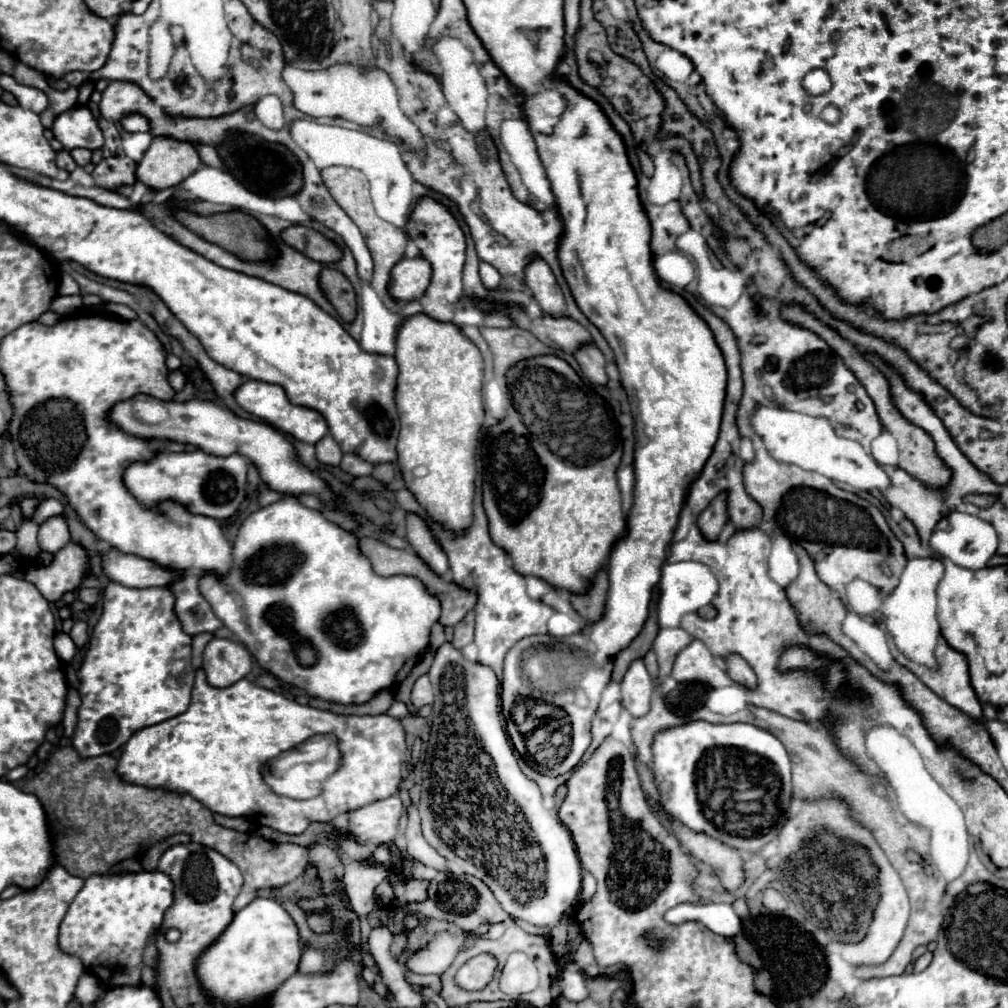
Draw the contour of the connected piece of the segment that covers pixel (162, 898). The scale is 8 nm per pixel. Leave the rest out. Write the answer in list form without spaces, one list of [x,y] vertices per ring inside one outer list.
[[[138,872],[124,876],[90,876],[84,882],[84,888],[76,894],[70,904],[62,924],[60,924],[60,948],[68,954],[78,956],[84,966],[102,976],[108,988],[112,986],[138,986],[140,984],[140,964],[142,948],[148,934],[162,924],[166,908],[172,904],[172,884],[170,878],[162,872]]]

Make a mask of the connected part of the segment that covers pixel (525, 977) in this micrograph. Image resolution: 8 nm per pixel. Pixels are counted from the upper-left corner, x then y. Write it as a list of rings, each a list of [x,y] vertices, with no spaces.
[[[514,952],[508,956],[502,974],[500,974],[500,990],[504,994],[526,994],[538,986],[538,970],[530,962],[530,958],[522,952]]]

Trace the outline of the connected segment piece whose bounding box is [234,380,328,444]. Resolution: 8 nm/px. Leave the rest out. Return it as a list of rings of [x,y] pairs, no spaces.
[[[244,380],[236,390],[234,390],[234,400],[238,402],[238,406],[254,416],[258,416],[260,420],[264,420],[268,426],[276,428],[282,434],[288,434],[300,442],[308,442],[308,444],[316,444],[320,438],[324,438],[328,434],[326,428],[326,420],[322,420],[322,414],[310,408],[302,408],[296,404],[290,404],[286,400],[286,394],[282,390],[282,386],[276,384],[268,384],[268,382],[258,382],[258,380]]]

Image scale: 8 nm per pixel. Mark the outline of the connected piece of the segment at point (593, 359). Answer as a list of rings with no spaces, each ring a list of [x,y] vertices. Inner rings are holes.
[[[598,346],[582,348],[582,352],[576,352],[574,356],[580,364],[582,374],[588,378],[590,384],[594,384],[594,386],[606,386],[608,384],[608,376],[606,376],[606,370],[604,370],[606,360],[604,360],[602,352],[598,350]]]

